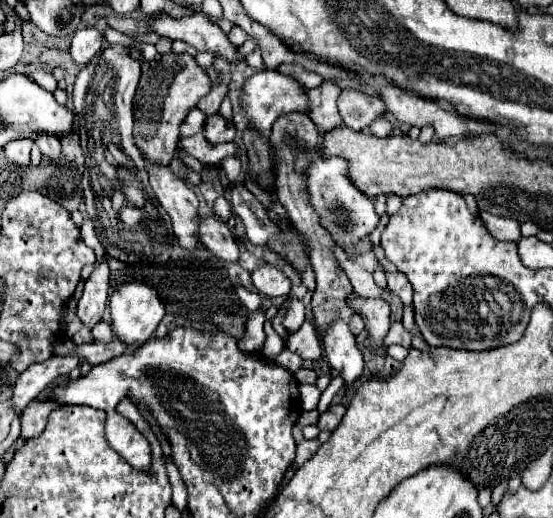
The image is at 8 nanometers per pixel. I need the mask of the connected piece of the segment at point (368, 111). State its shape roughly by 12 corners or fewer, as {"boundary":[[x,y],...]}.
{"boundary":[[343,89],[337,107],[355,131],[385,113],[383,99]]}

